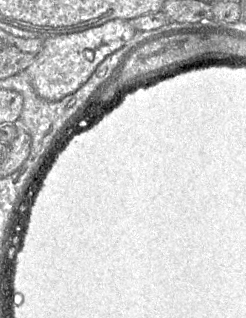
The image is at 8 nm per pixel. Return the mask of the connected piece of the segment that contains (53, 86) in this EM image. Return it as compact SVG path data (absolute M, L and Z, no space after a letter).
M117 18L82 31L44 36L42 49L22 73L29 78L40 97L49 101L60 100L85 84L97 66L130 41L135 33L128 20Z

